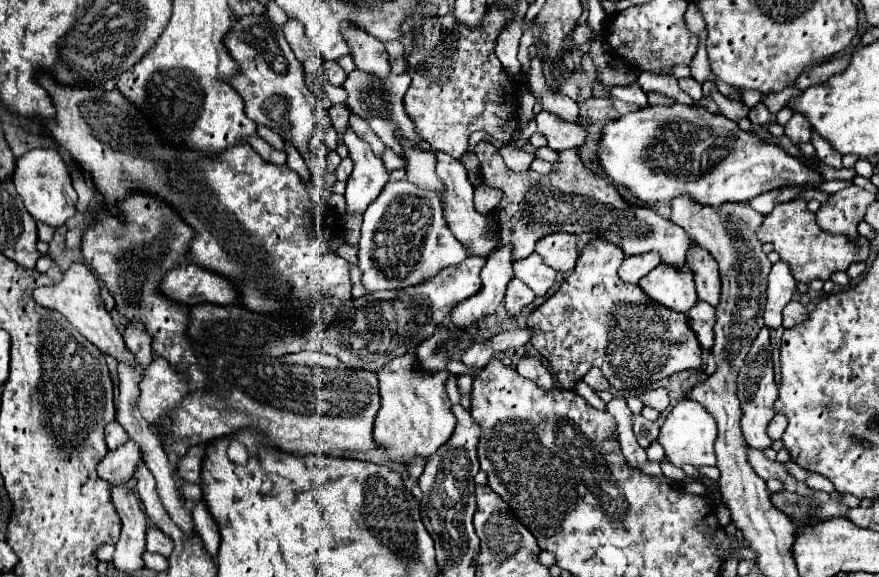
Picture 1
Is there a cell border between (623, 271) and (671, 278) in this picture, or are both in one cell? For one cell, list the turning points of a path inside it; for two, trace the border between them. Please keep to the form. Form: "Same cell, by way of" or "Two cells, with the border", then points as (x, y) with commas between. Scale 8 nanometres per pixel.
Two cells, with the border (638, 285), (640, 278), (643, 278), (644, 276), (646, 276), (646, 274), (651, 273), (651, 271), (655, 270), (656, 266), (659, 266), (661, 263)

